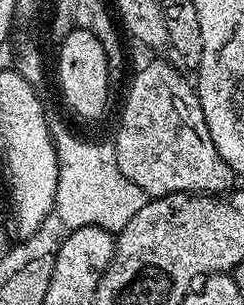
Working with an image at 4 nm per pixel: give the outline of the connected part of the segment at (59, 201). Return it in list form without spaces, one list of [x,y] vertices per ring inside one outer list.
[[[51,122],[51,139],[59,161],[57,176],[57,196],[55,197],[55,213],[61,216],[62,223],[68,231],[86,226],[105,228],[118,232],[141,212],[141,208],[149,201],[148,194],[132,180],[122,175],[115,159],[115,147],[103,142],[86,142],[83,138],[74,138],[71,130],[63,122]]]

